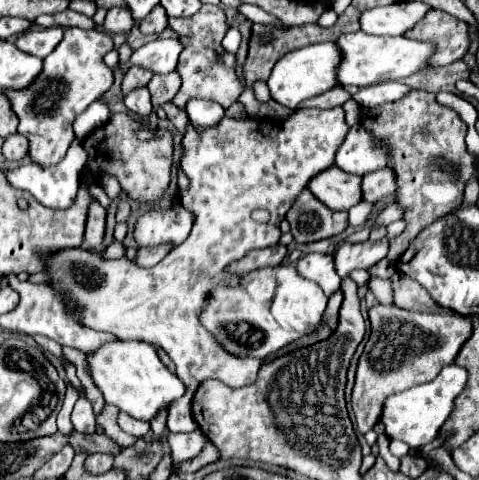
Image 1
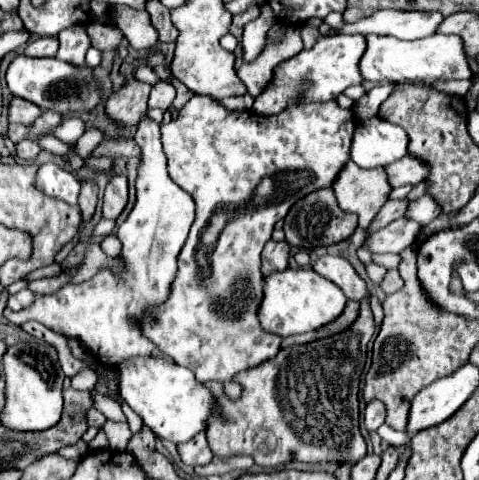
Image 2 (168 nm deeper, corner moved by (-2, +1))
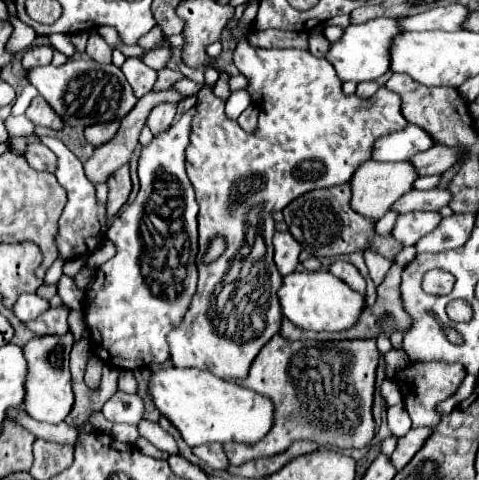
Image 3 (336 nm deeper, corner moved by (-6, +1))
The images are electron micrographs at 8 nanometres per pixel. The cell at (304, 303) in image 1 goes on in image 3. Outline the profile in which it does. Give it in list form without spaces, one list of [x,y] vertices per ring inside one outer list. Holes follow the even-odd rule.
[[[294,271],[284,277],[282,289],[278,291],[282,313],[300,329],[312,331],[344,331],[358,323],[366,299],[350,285],[330,275],[328,271]]]

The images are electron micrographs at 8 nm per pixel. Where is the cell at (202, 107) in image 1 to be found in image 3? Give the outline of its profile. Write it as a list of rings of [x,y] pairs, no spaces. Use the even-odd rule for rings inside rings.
[[[246,90],[232,91],[225,103],[225,112],[229,118],[237,120],[248,105],[250,105],[250,95]]]

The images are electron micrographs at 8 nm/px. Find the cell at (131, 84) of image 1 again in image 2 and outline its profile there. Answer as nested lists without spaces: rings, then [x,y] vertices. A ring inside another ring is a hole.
[[[126,79],[126,83],[106,101],[106,113],[122,125],[136,125],[142,117],[142,111],[148,109],[146,103],[150,89],[150,83]]]

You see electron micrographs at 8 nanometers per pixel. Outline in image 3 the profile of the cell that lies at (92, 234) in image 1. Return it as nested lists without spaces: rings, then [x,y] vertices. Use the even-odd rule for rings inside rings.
[[[168,89],[168,91],[150,91],[150,93],[146,93],[146,95],[138,101],[138,105],[120,121],[120,129],[118,129],[118,133],[114,135],[114,139],[112,139],[110,143],[102,145],[102,147],[96,147],[94,155],[84,163],[86,177],[88,177],[92,183],[106,183],[108,177],[110,177],[118,167],[122,167],[124,163],[130,161],[130,157],[132,157],[132,153],[134,153],[136,145],[138,145],[140,131],[142,131],[142,127],[146,125],[146,119],[148,119],[148,115],[150,115],[150,111],[152,111],[156,105],[164,103],[164,101],[168,101],[168,103],[180,103],[182,99],[184,99],[184,95],[178,93],[176,89]]]

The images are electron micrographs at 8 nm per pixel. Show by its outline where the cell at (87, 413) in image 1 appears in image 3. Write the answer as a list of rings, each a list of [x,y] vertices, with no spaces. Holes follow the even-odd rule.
[[[116,391],[102,407],[102,413],[112,423],[138,425],[144,419],[144,401],[140,395],[128,395]]]

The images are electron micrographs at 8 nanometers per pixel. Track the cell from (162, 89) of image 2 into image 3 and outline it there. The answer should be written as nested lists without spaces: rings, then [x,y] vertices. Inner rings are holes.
[[[162,103],[158,105],[150,117],[148,117],[148,127],[154,135],[170,129],[172,121],[174,121],[174,115],[176,115],[176,105],[170,105],[170,103]]]

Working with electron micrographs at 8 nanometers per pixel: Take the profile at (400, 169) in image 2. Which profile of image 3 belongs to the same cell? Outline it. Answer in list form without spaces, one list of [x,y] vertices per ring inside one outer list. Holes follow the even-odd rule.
[[[434,145],[426,153],[420,153],[418,157],[412,157],[412,165],[418,169],[418,175],[442,175],[452,165],[458,163],[462,155],[460,147],[446,147],[446,145]]]

